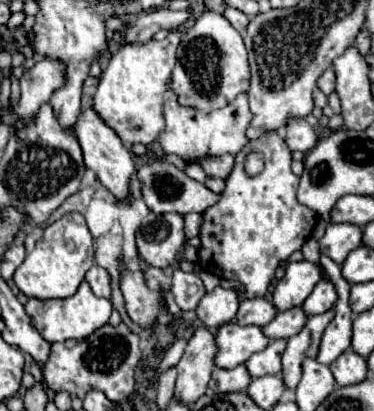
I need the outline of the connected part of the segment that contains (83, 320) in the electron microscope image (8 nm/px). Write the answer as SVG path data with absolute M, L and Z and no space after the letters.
M82 281L78 291L72 297L68 297L68 299L46 299L46 301L28 299L24 309L28 311L28 315L32 315L32 319L36 323L36 329L50 343L66 341L66 339L84 339L92 331L96 331L102 325L106 325L108 319L110 319L110 313L112 313L110 301L102 299L102 297L96 297L86 281Z

